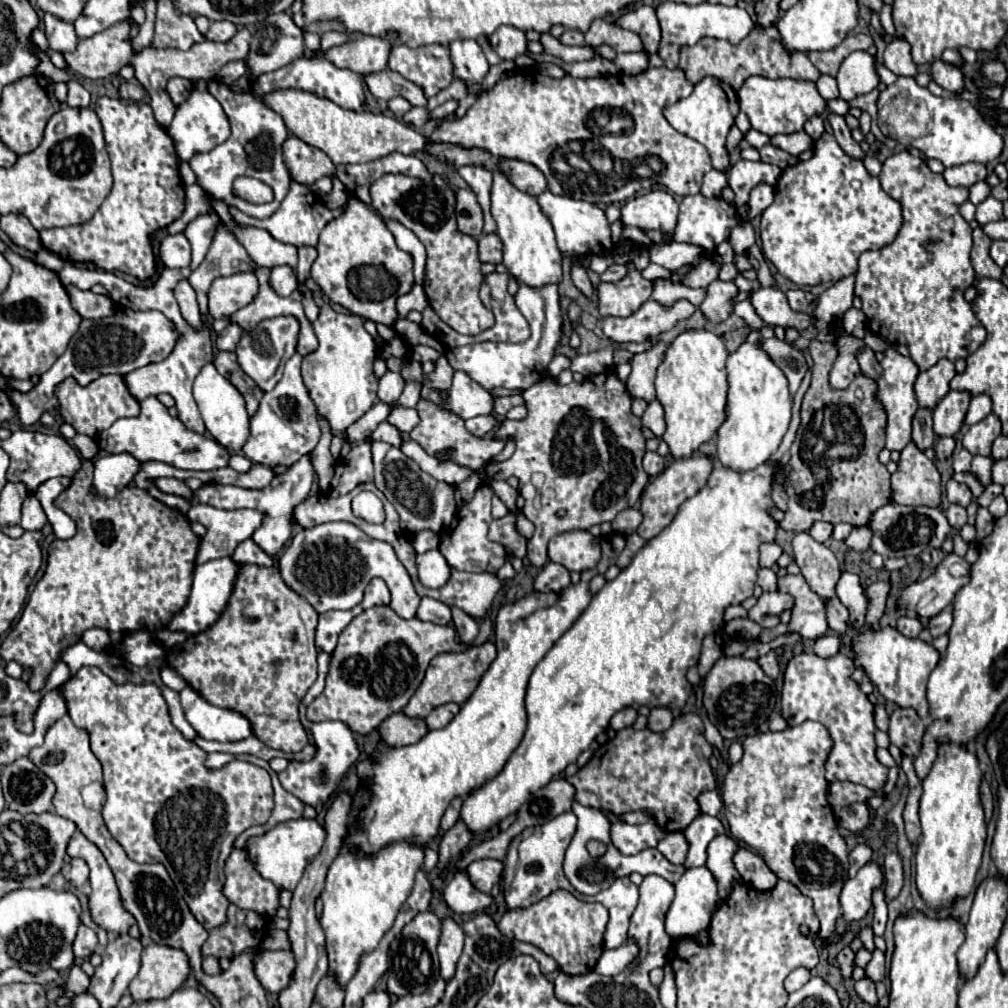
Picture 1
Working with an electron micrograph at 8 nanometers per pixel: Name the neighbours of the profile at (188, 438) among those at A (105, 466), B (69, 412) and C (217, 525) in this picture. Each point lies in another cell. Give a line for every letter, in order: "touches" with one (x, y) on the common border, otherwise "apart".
A: touches (123, 452)
B: touches (120, 418)
C: apart

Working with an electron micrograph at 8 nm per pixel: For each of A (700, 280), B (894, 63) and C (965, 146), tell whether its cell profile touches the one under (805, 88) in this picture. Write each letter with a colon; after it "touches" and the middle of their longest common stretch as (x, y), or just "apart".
A: apart
B: apart
C: apart

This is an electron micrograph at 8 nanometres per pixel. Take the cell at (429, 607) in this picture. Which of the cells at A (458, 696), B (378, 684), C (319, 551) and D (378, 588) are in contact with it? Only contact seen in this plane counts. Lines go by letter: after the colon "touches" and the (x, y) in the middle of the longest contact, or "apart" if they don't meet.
A: apart
B: touches (432, 622)
C: touches (417, 607)
D: apart

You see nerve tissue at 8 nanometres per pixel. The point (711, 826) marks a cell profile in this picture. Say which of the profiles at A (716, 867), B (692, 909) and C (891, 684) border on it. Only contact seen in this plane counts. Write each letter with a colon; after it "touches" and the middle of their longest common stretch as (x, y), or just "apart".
A: touches (709, 843)
B: touches (695, 866)
C: apart

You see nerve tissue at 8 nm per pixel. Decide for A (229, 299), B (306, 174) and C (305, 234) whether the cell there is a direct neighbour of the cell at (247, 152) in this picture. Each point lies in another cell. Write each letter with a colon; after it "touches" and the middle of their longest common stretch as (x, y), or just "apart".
A: apart
B: touches (283, 158)
C: touches (265, 217)

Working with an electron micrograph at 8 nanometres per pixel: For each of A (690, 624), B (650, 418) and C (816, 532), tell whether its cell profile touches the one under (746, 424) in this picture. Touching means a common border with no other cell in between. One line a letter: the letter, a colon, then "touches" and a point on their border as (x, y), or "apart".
A: touches (741, 471)
B: apart
C: apart

